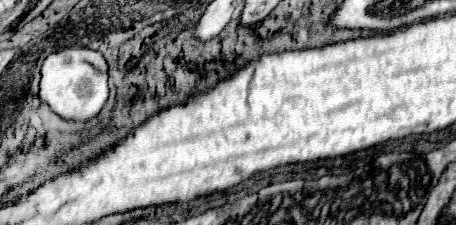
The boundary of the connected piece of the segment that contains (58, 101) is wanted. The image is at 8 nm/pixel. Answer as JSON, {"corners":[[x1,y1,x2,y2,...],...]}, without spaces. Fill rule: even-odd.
{"corners":[[67,48,61,52,49,54,45,58,45,64,41,66,41,92,39,92,39,96,63,120,87,122,101,112,101,108,105,106,105,102,109,98,107,70,109,70,109,66,107,66,103,54,89,50,89,48]]}

